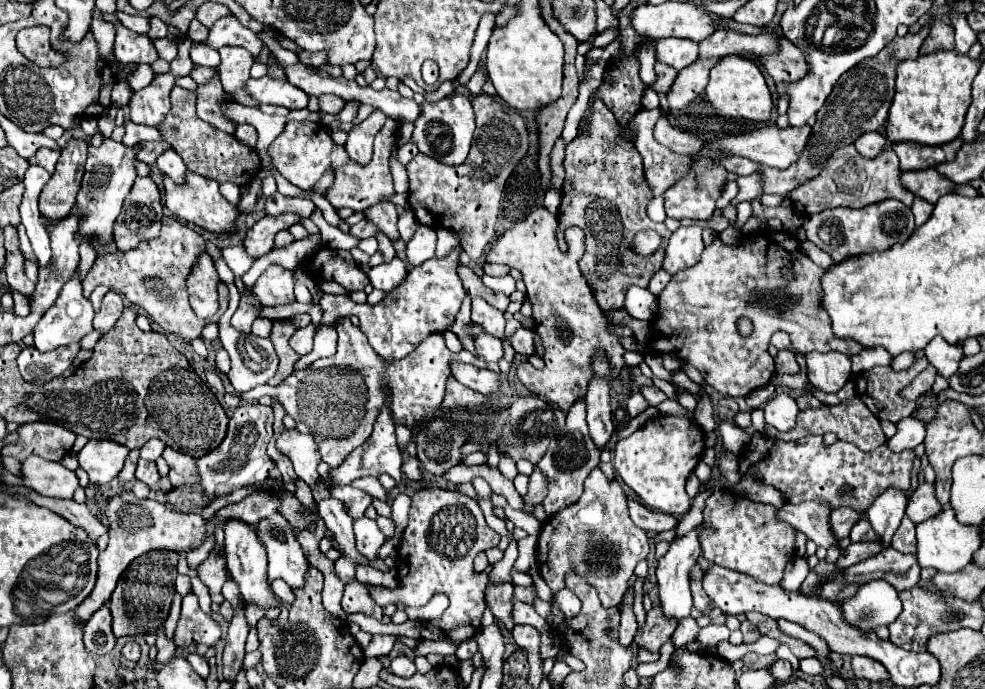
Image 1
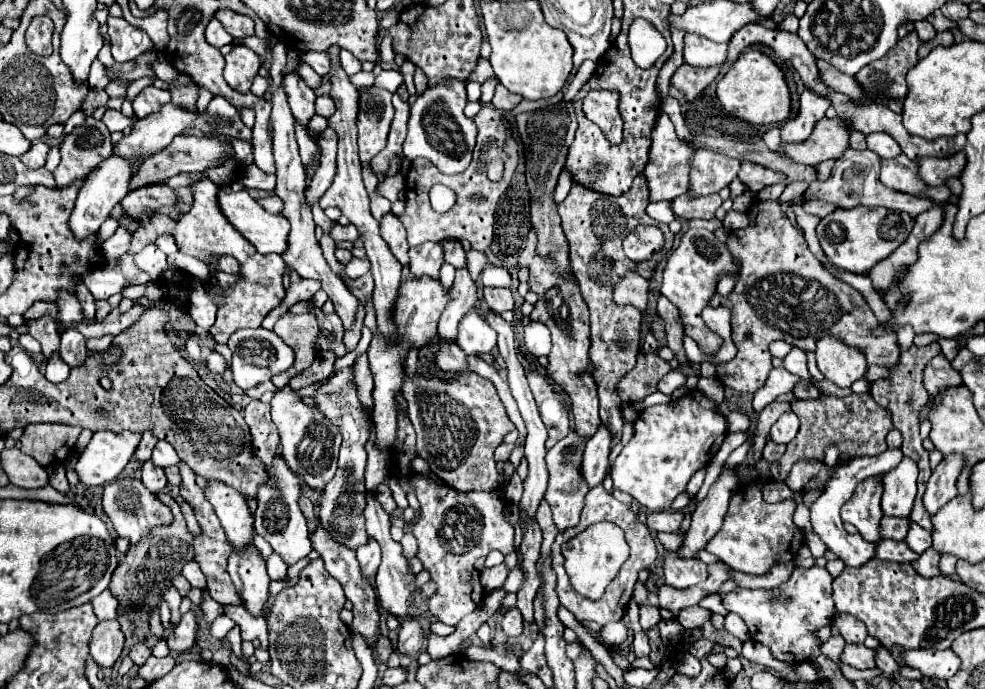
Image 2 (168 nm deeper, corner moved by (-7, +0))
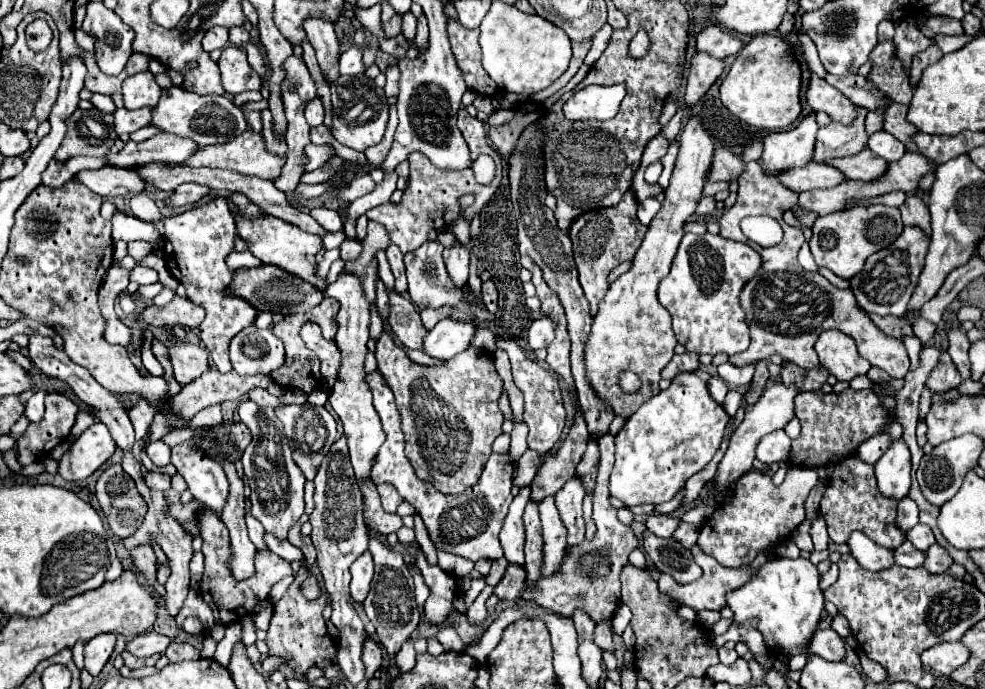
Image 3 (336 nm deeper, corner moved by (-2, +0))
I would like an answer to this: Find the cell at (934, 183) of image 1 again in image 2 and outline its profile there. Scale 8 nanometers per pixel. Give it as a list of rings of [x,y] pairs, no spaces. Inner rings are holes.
[[[899,155],[895,159],[881,159],[879,181],[885,187],[911,195],[917,195],[923,189],[927,189],[927,185],[919,179],[917,163],[911,161],[907,155]]]

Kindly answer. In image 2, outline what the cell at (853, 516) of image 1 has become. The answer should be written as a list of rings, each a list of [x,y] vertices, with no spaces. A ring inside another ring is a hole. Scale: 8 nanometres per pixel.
[[[881,475],[863,479],[857,485],[853,497],[845,501],[845,505],[841,507],[841,519],[847,523],[853,523],[863,535],[863,539],[871,543],[881,541],[879,521],[883,517],[883,511],[881,511],[883,487],[881,483],[877,483],[877,479],[881,479]]]

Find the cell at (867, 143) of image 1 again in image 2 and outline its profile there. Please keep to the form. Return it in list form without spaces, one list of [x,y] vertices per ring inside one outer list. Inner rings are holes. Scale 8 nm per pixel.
[[[871,133],[867,137],[867,145],[869,145],[869,149],[873,153],[877,153],[883,159],[893,159],[893,157],[903,153],[899,143],[891,135],[887,135],[887,133]]]

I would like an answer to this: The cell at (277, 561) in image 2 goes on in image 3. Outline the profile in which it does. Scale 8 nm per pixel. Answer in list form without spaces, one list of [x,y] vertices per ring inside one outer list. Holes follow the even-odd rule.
[[[250,511],[246,513],[246,525],[248,525],[248,533],[250,533],[250,539],[252,539],[252,543],[256,545],[256,549],[260,551],[270,551],[268,549],[268,545],[266,545],[266,541],[264,541],[264,527],[250,515]]]

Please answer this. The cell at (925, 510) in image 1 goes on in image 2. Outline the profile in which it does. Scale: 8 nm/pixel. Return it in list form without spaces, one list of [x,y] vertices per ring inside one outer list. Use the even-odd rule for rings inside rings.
[[[953,453],[945,455],[943,461],[933,469],[923,497],[929,515],[935,515],[945,503],[949,503],[957,495],[957,479],[963,471],[963,465],[965,457],[961,453]]]

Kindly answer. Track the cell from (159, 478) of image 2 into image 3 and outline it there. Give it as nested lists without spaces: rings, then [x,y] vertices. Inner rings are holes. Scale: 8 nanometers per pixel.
[[[146,473],[144,481],[150,489],[156,489],[156,491],[168,491],[170,489],[170,475],[164,475],[164,473]]]

